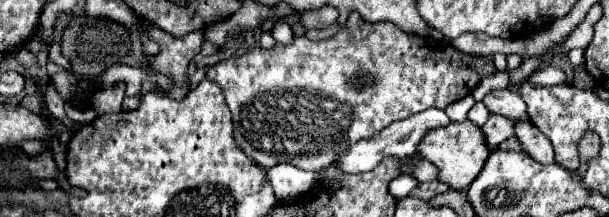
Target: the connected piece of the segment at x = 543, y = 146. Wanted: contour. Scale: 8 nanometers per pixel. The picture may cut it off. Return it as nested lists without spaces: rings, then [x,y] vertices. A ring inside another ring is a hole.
[[[517,123],[515,125],[515,137],[521,141],[521,147],[525,149],[525,153],[531,155],[533,159],[537,159],[539,163],[543,163],[543,165],[555,163],[551,143],[531,123]]]

